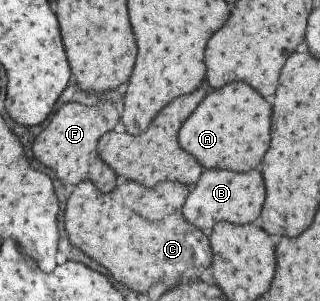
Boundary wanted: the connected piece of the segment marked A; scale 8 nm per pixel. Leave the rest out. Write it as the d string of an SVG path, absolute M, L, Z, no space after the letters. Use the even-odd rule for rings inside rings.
M229 83L219 89L213 89L199 101L187 121L183 121L183 125L179 127L177 141L179 147L193 155L201 167L249 171L257 167L263 153L267 151L269 115L271 107L257 91L253 91L245 83Z

